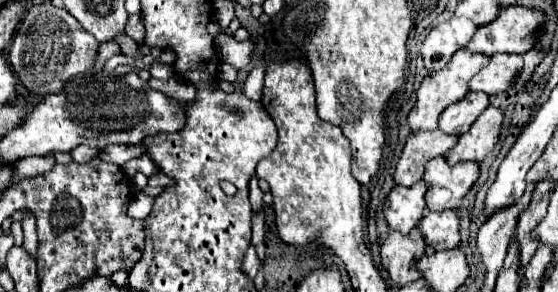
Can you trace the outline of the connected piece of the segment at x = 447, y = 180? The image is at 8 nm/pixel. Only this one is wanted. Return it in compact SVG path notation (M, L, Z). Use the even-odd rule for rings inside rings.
M444 157L432 159L426 167L424 181L432 183L428 191L428 209L430 211L446 211L458 209L466 193L480 177L480 165L472 161L460 161L456 165L448 165Z

